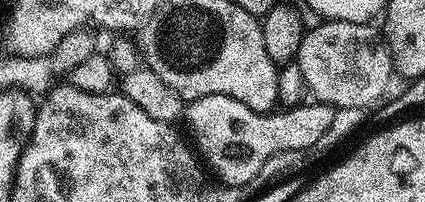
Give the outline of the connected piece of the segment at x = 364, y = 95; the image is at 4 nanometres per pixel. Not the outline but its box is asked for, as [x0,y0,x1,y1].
[295,19,395,108]

